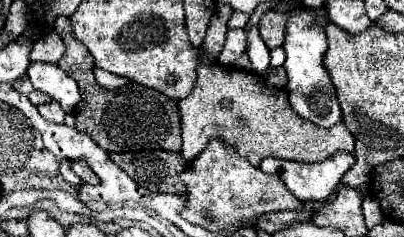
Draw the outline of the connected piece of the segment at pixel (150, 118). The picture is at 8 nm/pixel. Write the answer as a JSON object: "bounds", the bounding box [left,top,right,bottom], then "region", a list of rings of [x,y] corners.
{"bounds":[56,16,180,152],"region":[[[64,16],[56,18],[56,32],[64,38],[66,54],[58,66],[78,82],[80,102],[76,106],[76,128],[86,132],[106,152],[138,152],[138,150],[170,150],[180,152],[180,110],[178,102],[164,96],[158,90],[146,88],[136,82],[128,82],[118,90],[102,88],[94,78],[92,54],[72,34],[70,20]]]}

